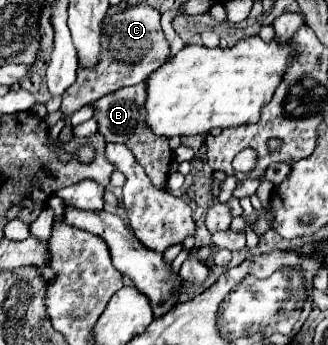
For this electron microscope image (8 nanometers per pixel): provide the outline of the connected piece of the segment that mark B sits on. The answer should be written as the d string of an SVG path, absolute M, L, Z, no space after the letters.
M146 83L124 87L124 89L118 89L116 93L100 97L100 101L96 101L96 103L90 103L92 109L94 109L92 117L98 123L98 133L102 133L108 143L124 143L134 153L136 161L144 167L144 171L152 179L152 183L158 189L166 189L166 179L168 179L168 167L170 167L172 151L168 147L168 139L166 137L154 135L144 125L144 117L146 117L144 101L146 101Z

